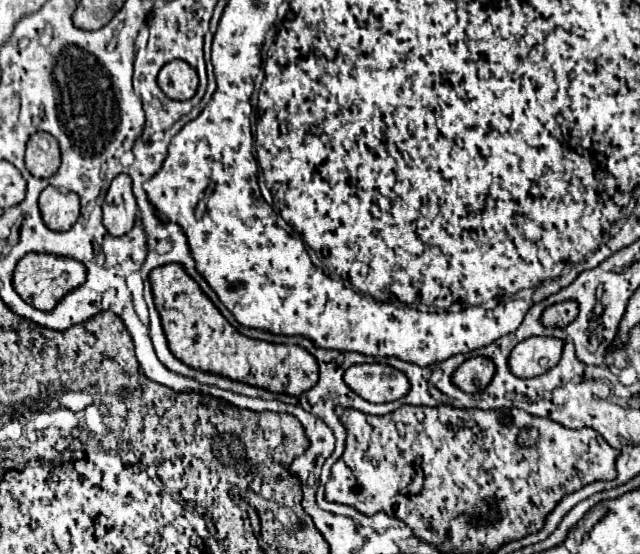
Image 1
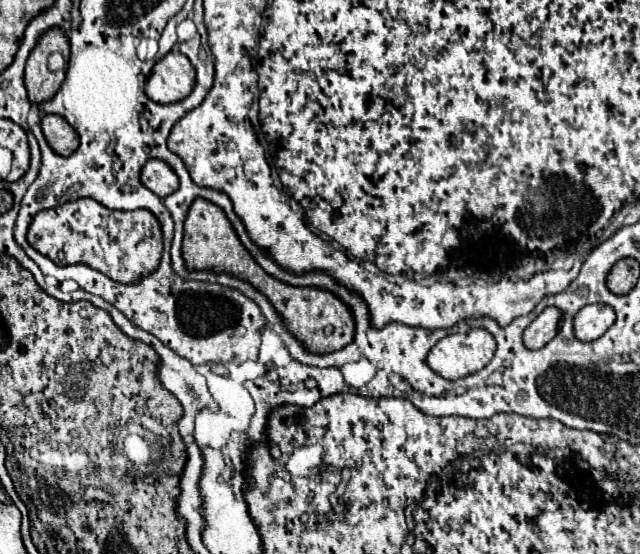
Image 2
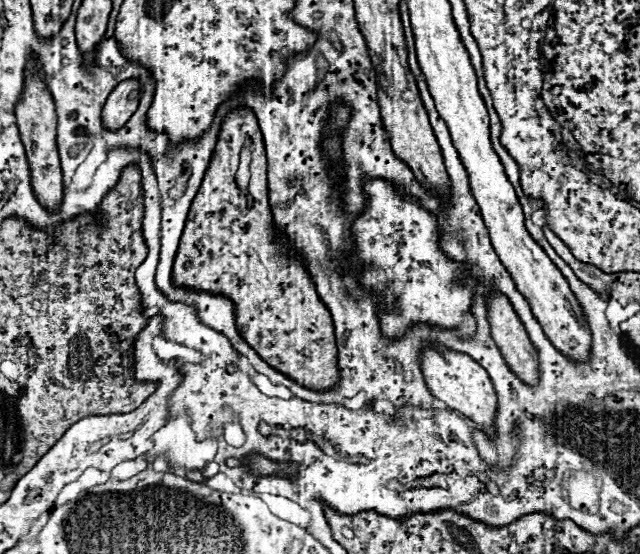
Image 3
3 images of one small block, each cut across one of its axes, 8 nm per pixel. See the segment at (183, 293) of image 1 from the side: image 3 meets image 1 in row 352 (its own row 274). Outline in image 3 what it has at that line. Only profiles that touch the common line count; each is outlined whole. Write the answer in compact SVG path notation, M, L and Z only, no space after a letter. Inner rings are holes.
M248 106L234 108L226 114L214 156L204 174L202 186L190 206L184 234L180 238L180 248L174 260L172 280L176 286L200 288L206 292L220 292L234 302L236 308L236 326L240 336L258 352L278 372L292 376L298 384L312 390L328 390L338 384L338 360L336 360L336 342L334 342L334 324L330 310L320 300L316 284L312 282L304 258L290 254L294 248L282 236L272 220L268 206L268 180L266 180L266 152L258 120ZM250 142L252 150L252 178L246 190L240 190L234 176L238 170L238 158L244 144Z

